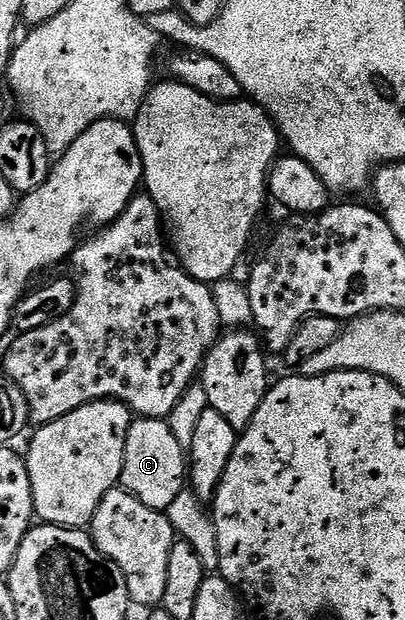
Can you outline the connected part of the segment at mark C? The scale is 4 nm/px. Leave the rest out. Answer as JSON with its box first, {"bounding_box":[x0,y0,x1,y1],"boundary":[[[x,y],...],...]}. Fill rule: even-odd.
{"bounding_box":[122,417,189,511],"boundary":[[[139,417],[132,420],[125,439],[122,488],[132,493],[145,507],[165,511],[189,485],[189,457],[177,441],[166,420]]]}

